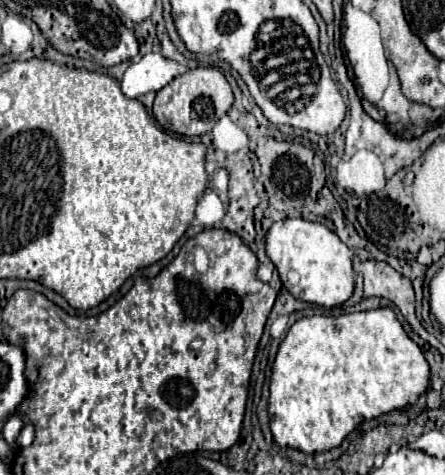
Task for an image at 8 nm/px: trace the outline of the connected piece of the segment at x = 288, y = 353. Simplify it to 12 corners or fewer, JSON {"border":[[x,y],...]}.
{"border":[[391,308],[297,320],[269,428],[337,448],[413,404],[429,364]]}

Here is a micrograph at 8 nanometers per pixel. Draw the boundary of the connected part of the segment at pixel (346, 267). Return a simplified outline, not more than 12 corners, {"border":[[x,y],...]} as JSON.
{"border":[[275,222],[283,286],[325,308],[353,294],[353,252],[321,222]]}

